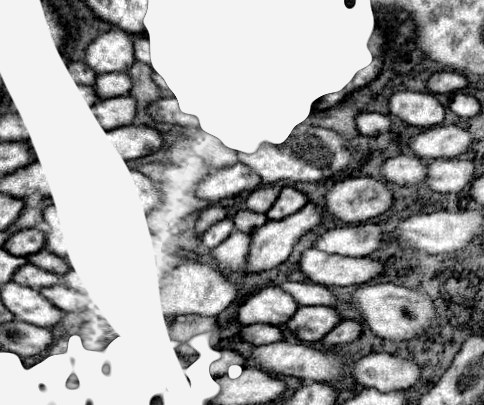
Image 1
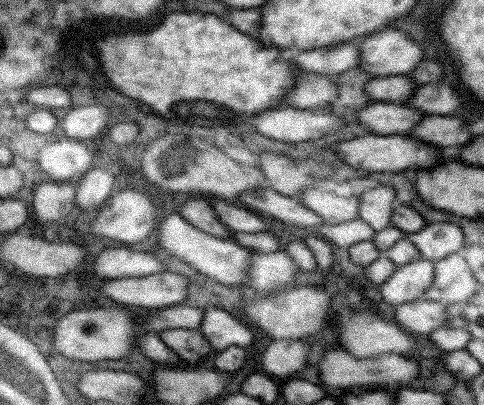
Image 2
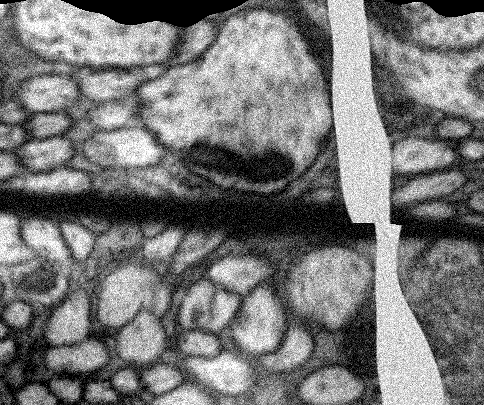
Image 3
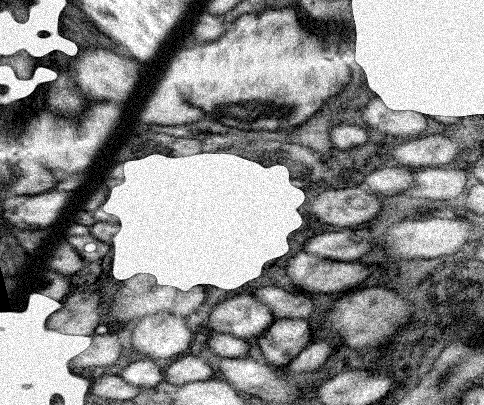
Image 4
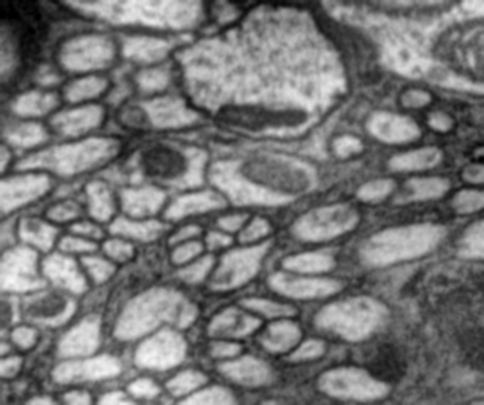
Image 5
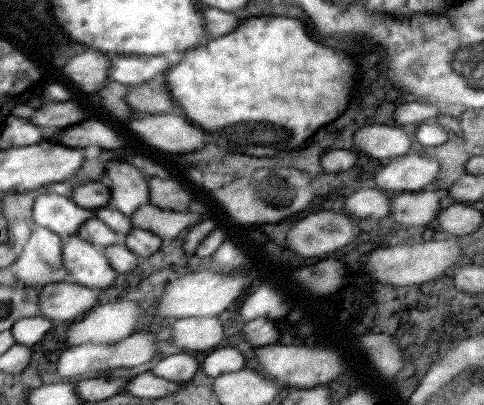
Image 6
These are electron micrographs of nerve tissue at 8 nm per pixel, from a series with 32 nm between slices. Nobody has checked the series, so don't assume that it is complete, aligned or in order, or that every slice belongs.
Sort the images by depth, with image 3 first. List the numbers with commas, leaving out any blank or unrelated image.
3, 5, 4, 1, 6, 2

